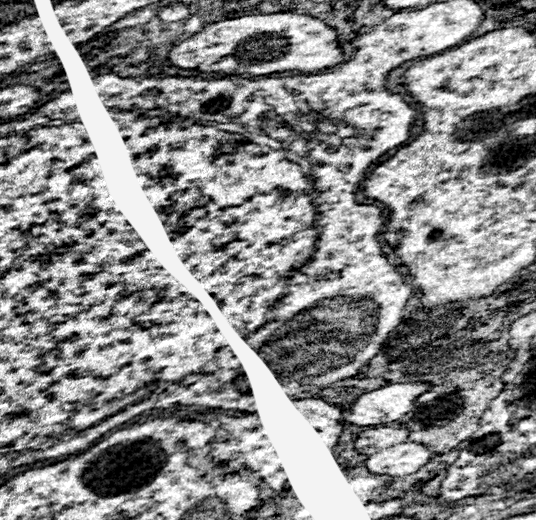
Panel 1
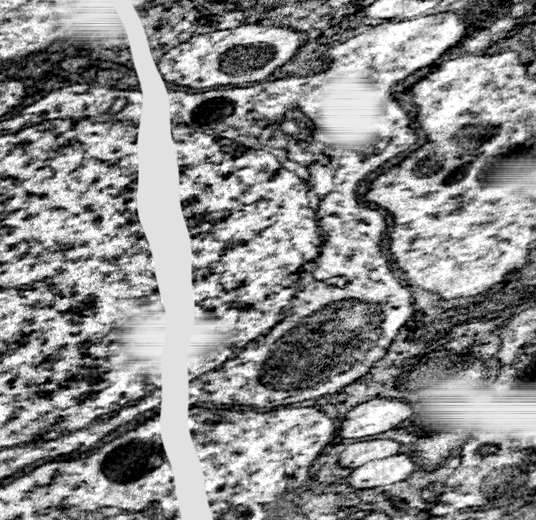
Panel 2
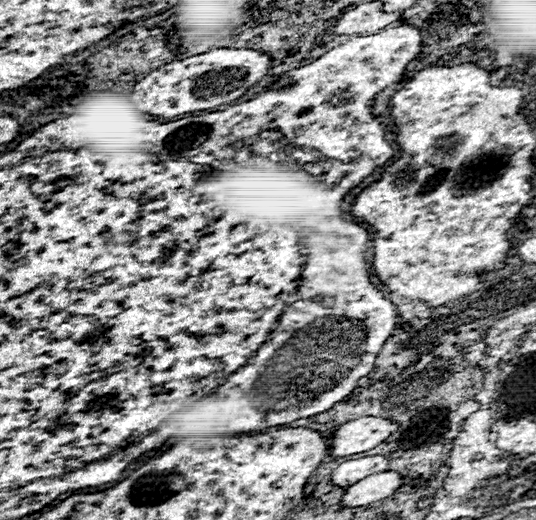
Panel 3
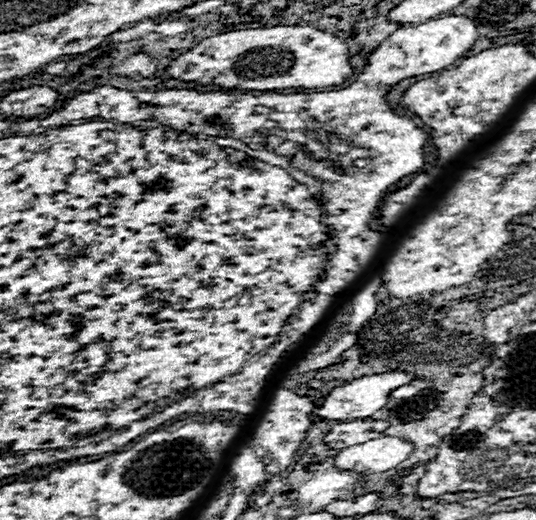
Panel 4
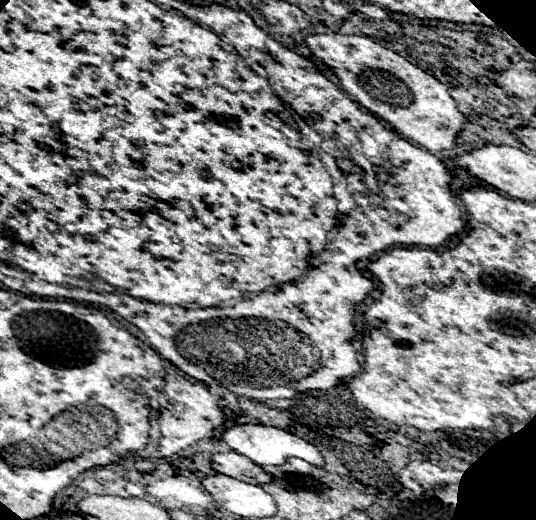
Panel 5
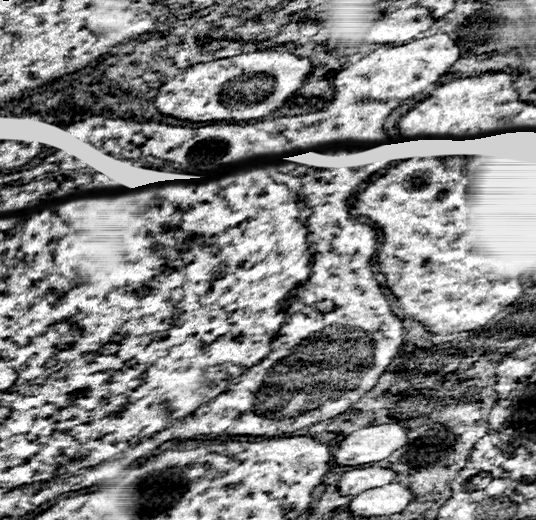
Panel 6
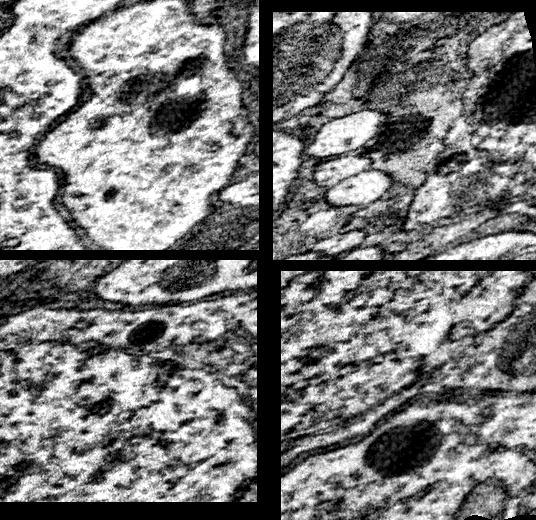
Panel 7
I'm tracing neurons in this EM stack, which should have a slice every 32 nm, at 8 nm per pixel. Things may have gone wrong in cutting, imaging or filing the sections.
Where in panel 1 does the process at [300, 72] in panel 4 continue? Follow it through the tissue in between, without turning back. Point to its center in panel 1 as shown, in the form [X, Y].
[258, 44]

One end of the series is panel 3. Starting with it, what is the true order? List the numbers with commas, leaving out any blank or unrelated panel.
3, 2, 6, 7, 1, 4, 5

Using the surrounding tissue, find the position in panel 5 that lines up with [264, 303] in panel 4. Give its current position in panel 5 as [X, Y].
[233, 271]

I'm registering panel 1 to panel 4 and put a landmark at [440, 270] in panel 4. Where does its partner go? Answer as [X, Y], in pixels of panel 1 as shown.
[474, 283]

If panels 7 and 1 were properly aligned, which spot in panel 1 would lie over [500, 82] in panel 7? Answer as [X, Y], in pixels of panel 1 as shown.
[535, 366]

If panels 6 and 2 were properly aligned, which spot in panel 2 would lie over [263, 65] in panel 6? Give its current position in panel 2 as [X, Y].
[265, 34]

